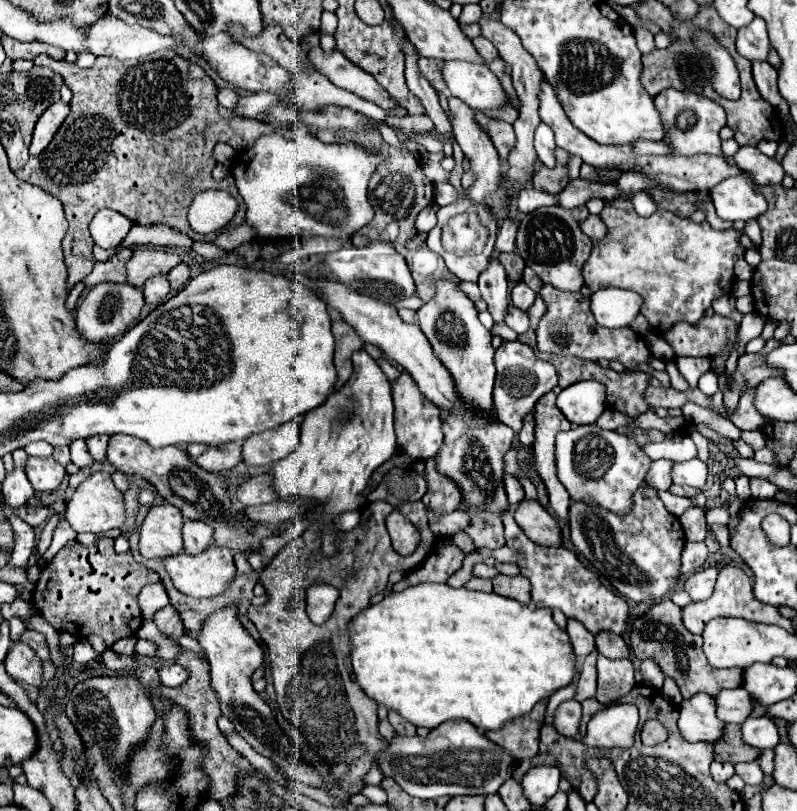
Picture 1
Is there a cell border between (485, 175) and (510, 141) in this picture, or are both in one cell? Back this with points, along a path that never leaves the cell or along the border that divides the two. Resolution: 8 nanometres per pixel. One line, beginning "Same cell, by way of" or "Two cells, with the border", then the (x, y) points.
Two cells, with the border (474, 110), (473, 113), (476, 122), (484, 129), (484, 132), (488, 135), (488, 138), (490, 138), (492, 144), (496, 147), (499, 156)

